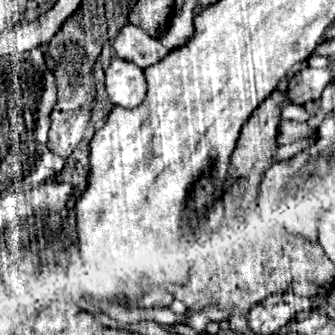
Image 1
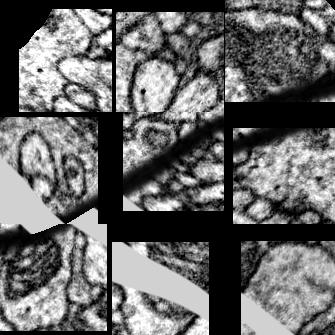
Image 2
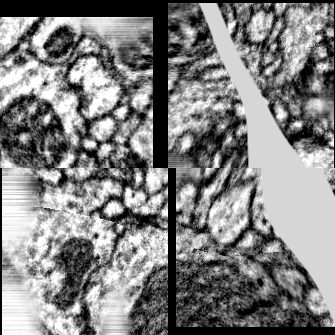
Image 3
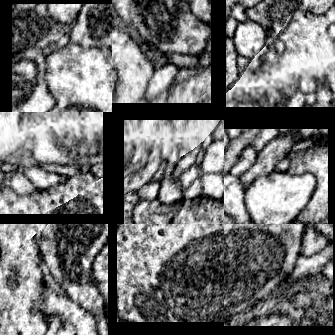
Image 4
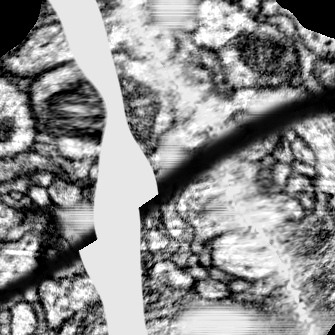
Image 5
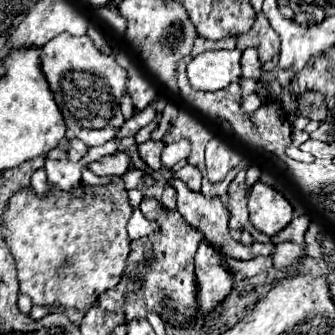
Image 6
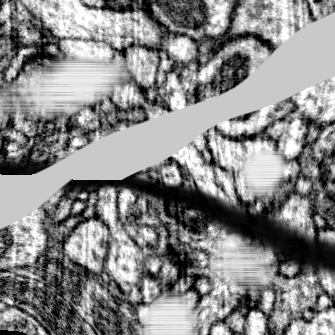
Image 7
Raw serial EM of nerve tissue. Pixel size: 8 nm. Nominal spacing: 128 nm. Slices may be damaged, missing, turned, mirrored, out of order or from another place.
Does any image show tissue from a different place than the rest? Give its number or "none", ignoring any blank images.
1

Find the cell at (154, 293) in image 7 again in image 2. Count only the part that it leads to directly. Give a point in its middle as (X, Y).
(81, 96)

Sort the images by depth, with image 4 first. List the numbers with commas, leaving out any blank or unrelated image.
4, 3, 2, 6, 5, 7

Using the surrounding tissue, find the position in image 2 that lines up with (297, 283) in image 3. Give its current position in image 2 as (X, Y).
(166, 27)

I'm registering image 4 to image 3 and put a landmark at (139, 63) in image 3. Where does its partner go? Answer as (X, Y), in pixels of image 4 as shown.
(144, 47)

